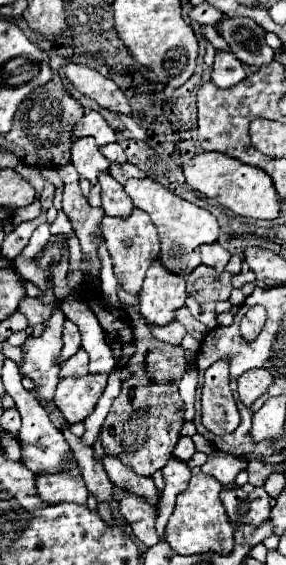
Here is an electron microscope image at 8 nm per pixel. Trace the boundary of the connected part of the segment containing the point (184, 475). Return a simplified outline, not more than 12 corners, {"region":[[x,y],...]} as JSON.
{"region":[[178,458],[162,468],[164,490],[156,532],[164,538],[176,496],[188,486],[190,468]]}

